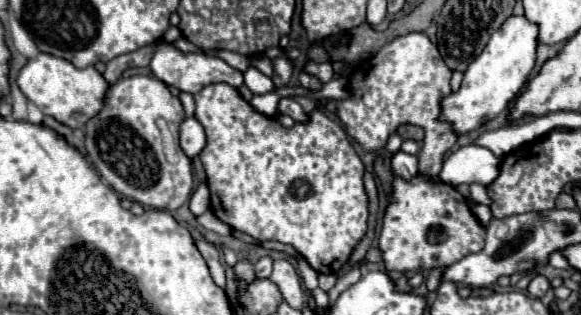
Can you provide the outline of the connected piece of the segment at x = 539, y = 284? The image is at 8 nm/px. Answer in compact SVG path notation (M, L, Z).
M537 274L537 276L533 276L533 280L531 280L531 284L529 284L529 294L531 296L535 296L535 298L541 298L547 290L549 290L549 280L545 278L545 276L541 276L541 274Z

